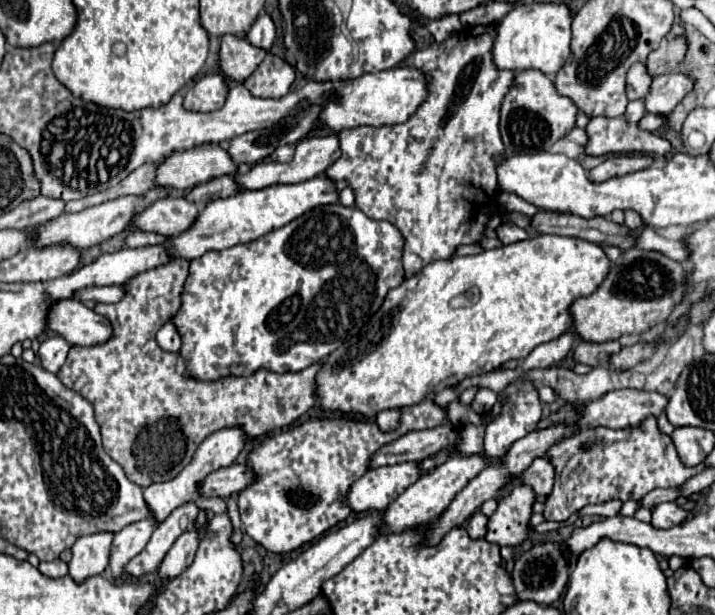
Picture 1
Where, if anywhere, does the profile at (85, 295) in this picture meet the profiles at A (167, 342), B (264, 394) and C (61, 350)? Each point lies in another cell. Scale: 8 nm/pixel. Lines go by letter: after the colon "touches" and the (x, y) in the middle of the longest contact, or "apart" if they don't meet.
A: apart
B: touches (116, 302)
C: apart

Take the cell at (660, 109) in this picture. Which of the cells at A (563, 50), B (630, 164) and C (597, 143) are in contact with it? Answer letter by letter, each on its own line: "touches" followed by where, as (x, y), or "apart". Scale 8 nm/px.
A: apart
B: apart
C: touches (644, 105)

